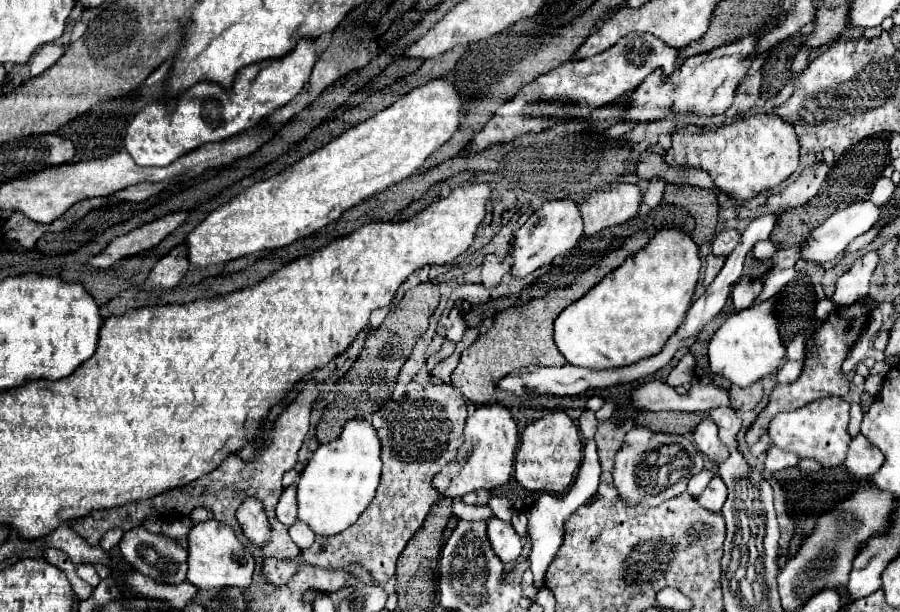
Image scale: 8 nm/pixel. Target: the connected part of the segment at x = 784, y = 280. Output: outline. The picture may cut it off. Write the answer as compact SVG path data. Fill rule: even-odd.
M772 268L766 276L764 276L764 290L760 294L760 298L756 302L762 302L762 300L768 300L772 298L774 294L778 294L780 288L784 288L788 282L792 282L796 276L796 270L790 268L790 270L776 270Z

